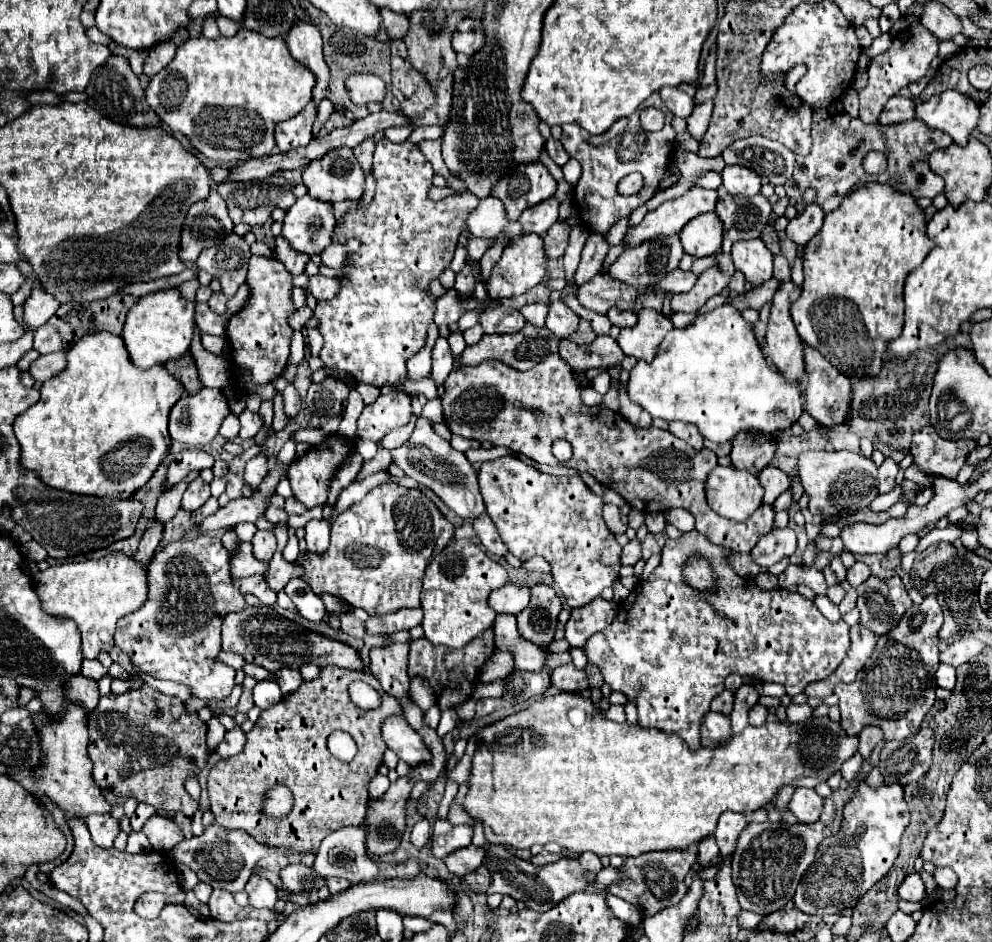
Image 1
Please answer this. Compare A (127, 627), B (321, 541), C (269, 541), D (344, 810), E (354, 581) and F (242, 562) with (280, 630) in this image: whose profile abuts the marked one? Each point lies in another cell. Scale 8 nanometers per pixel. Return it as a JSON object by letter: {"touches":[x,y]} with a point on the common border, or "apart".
{"A":{"touches":[221,624]},"B":"apart","C":"apart","D":{"touches":[343,668]},"E":"apart","F":"apart"}

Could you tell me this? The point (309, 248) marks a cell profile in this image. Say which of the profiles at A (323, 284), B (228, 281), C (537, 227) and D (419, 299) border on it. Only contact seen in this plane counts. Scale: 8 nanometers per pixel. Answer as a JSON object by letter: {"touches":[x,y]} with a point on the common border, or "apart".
{"A":"apart","B":"apart","C":"apart","D":{"touches":[333,232]}}

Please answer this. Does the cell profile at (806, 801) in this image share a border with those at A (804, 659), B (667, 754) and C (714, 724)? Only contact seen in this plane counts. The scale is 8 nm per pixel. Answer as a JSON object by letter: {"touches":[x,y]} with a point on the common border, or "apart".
{"A":"apart","B":{"touches":[805,786]},"C":"apart"}

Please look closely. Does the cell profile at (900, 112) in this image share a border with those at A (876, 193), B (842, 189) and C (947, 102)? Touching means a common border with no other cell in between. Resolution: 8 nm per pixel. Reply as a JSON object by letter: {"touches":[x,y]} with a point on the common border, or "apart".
{"A":"apart","B":{"touches":[895,123]},"C":{"touches":[915,108]}}

